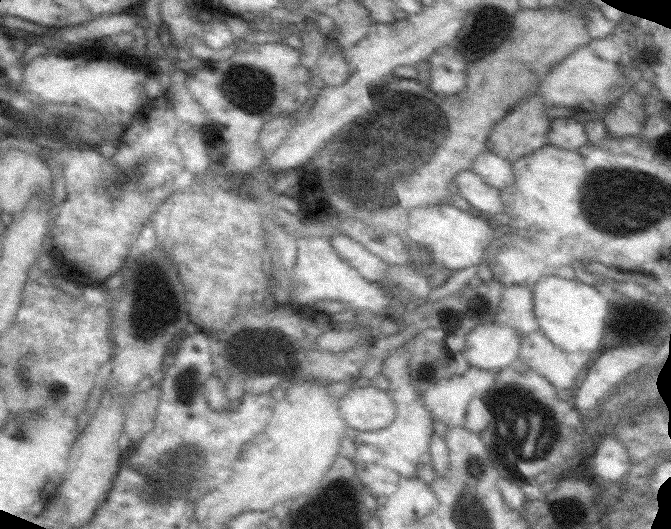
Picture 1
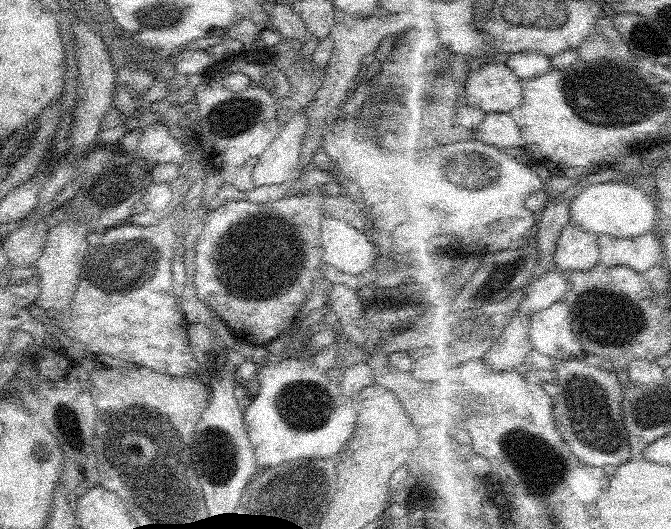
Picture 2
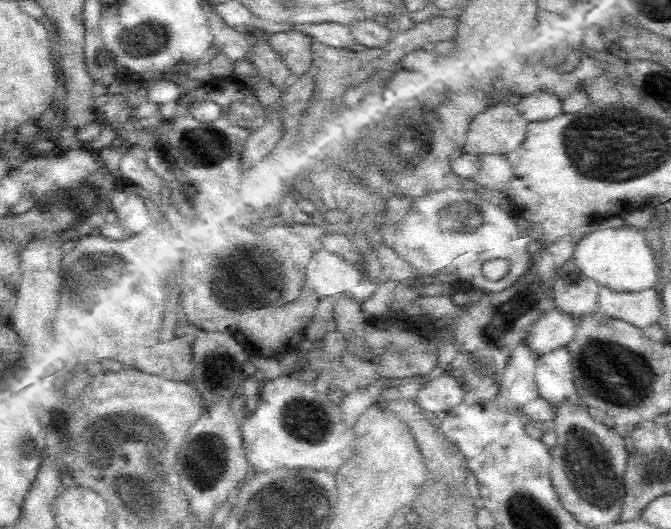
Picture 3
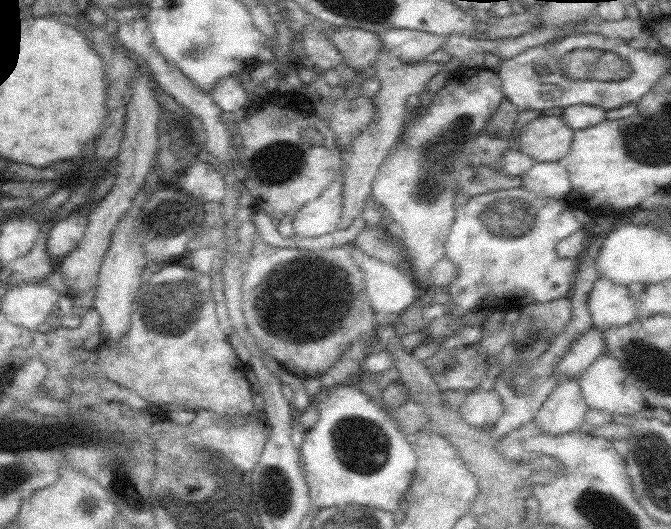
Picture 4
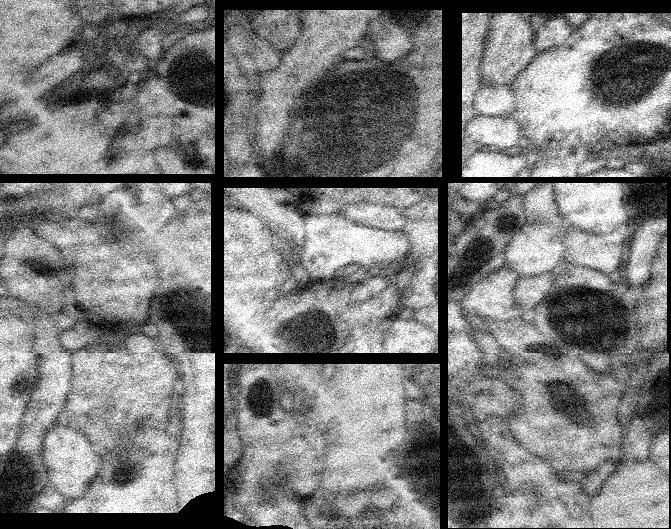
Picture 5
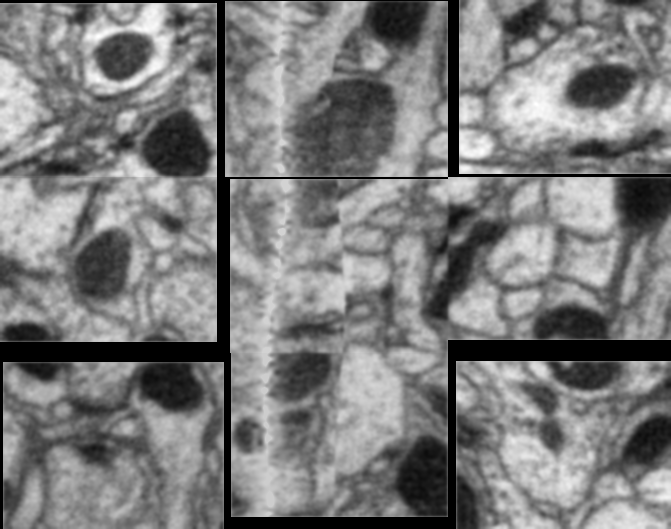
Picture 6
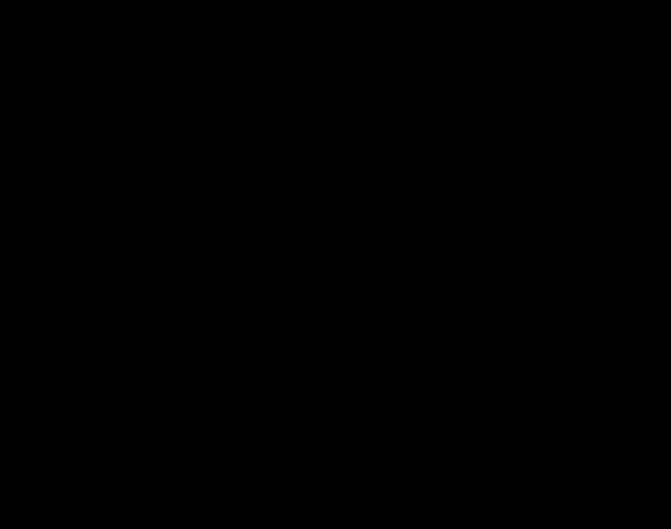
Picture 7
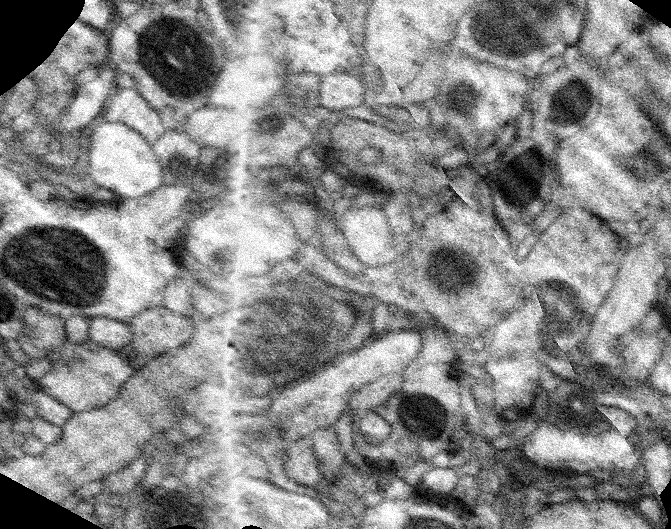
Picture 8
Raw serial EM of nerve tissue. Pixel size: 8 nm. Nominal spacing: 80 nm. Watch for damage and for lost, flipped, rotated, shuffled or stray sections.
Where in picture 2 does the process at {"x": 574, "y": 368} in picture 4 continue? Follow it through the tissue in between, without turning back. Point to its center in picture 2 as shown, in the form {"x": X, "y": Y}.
{"x": 542, "y": 292}

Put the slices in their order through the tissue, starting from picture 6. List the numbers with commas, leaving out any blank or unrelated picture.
6, 5, 1, 8, 3, 2, 4

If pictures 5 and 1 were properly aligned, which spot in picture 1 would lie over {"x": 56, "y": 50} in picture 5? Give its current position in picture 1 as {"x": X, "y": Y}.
{"x": 116, "y": 7}

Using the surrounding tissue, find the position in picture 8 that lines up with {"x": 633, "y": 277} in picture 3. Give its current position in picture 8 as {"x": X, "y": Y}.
{"x": 121, "y": 140}

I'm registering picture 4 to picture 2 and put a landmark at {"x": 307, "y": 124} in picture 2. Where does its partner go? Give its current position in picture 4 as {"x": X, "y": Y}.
{"x": 353, "y": 171}

